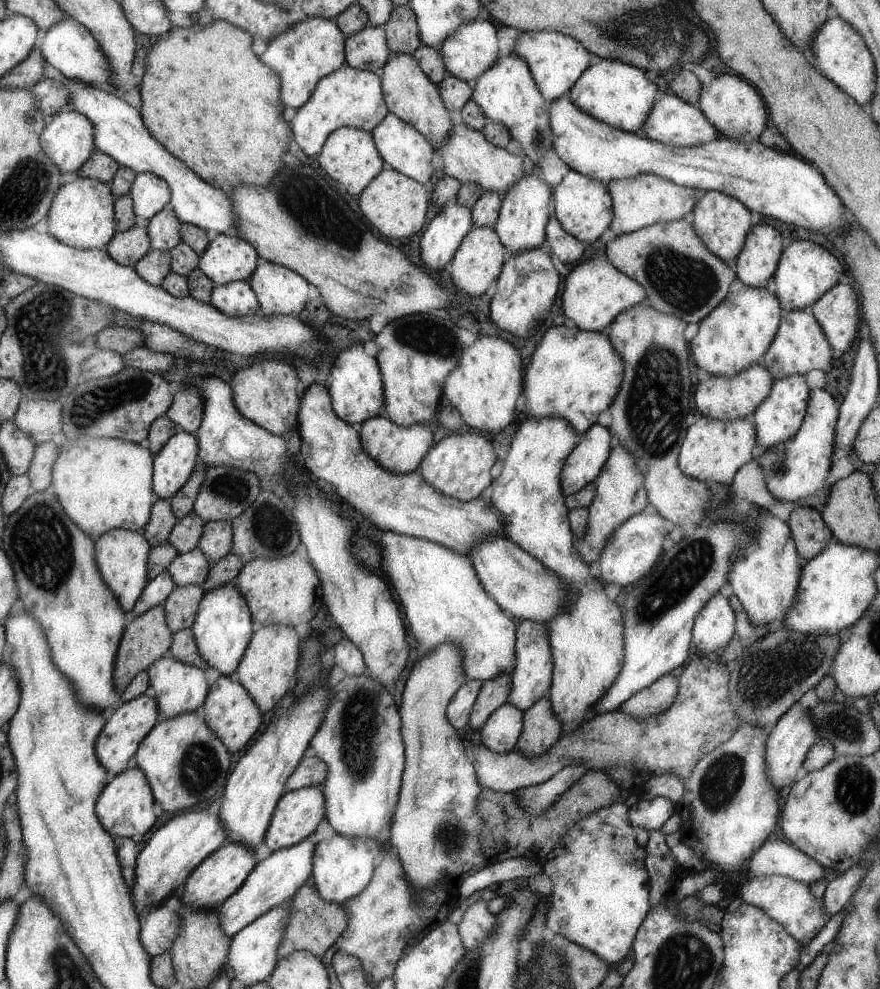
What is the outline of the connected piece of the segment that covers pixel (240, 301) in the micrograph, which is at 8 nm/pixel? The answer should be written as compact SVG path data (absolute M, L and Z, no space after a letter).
M248 281L214 285L210 304L216 307L216 310L232 317L250 315L250 312L256 312L261 307L259 297Z

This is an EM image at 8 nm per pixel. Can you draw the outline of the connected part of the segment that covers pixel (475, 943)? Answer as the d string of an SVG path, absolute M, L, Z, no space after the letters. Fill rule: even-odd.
M486 901L470 906L460 924L459 933L468 951L476 950L493 933L498 917L491 913Z

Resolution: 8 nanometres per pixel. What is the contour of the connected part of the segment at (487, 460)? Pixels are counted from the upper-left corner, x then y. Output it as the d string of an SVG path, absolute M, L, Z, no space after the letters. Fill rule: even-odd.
M468 432L452 434L440 439L424 457L420 471L426 482L437 491L462 502L468 502L477 499L482 494L482 490L492 484L490 468L494 466L494 462L496 462L496 454L490 440L486 440L481 433Z

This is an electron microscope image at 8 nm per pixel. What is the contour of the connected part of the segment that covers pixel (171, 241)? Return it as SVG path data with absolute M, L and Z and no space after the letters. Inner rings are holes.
M163 208L150 219L147 227L152 249L170 251L182 241L182 222L174 210Z

